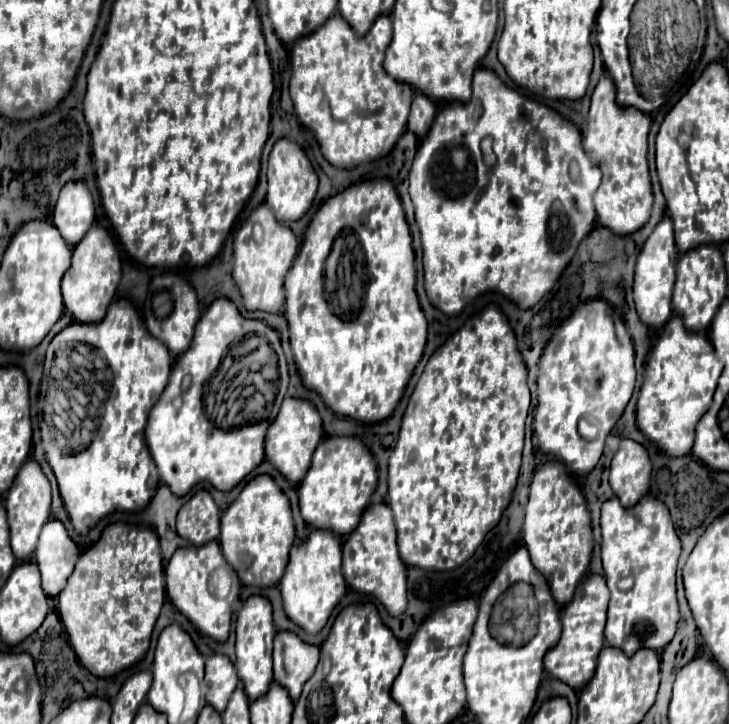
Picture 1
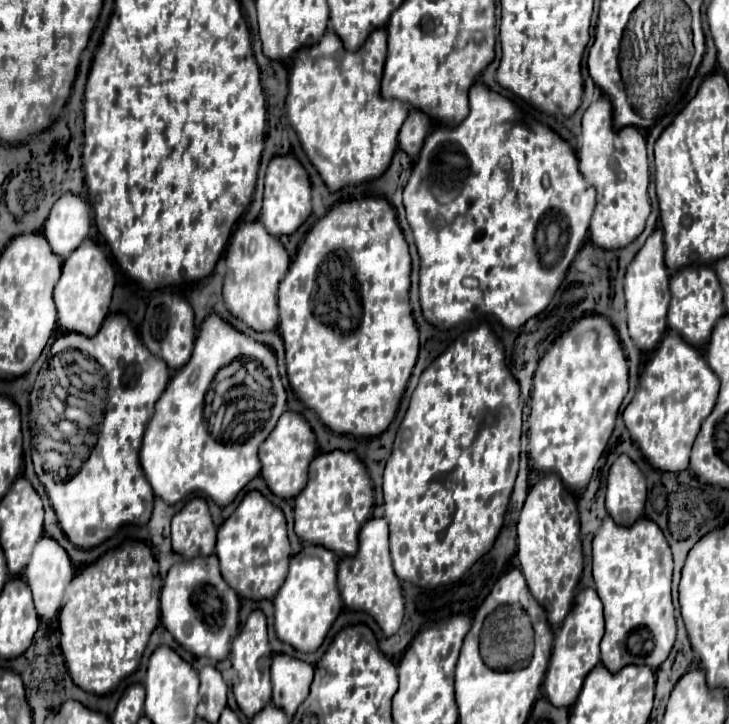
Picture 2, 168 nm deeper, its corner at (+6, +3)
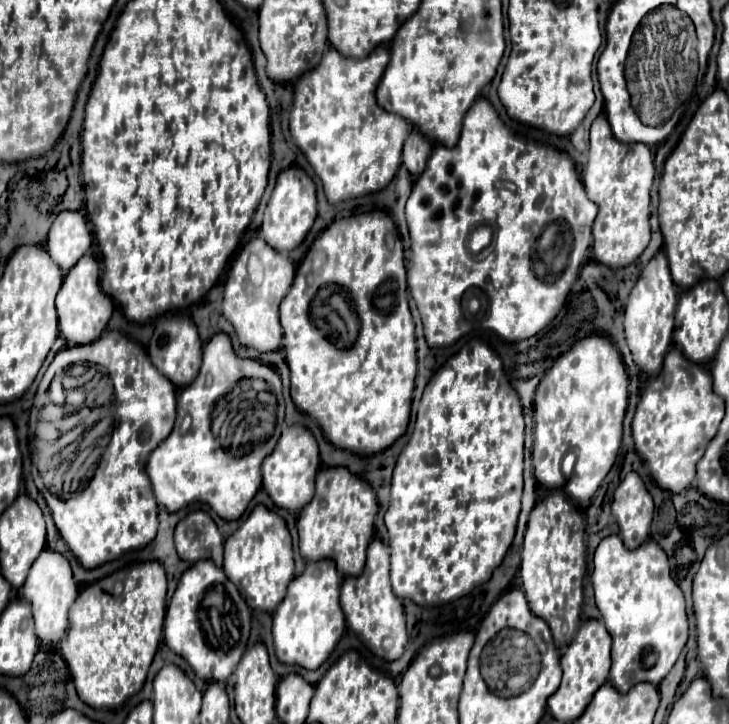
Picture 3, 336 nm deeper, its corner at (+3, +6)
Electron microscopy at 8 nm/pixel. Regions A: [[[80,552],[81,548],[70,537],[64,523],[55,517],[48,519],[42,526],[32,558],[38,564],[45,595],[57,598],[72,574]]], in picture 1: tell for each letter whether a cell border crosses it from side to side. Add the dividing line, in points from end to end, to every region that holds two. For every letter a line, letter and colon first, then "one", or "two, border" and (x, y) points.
A: one

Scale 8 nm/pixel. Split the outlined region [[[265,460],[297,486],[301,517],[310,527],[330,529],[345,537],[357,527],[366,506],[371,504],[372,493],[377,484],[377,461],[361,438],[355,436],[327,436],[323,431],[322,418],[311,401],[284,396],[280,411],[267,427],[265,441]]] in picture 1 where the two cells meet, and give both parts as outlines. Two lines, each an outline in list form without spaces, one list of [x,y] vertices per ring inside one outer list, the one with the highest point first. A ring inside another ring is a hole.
[[[284,396],[280,411],[276,418],[267,427],[264,447],[265,460],[274,464],[274,467],[290,481],[294,486],[300,484],[305,472],[308,472],[309,464],[317,444],[325,438],[322,418],[311,401]]]
[[[326,435],[317,444],[308,472],[297,486],[301,517],[310,527],[330,529],[345,537],[357,527],[365,507],[371,504],[377,481],[377,461],[361,438]]]

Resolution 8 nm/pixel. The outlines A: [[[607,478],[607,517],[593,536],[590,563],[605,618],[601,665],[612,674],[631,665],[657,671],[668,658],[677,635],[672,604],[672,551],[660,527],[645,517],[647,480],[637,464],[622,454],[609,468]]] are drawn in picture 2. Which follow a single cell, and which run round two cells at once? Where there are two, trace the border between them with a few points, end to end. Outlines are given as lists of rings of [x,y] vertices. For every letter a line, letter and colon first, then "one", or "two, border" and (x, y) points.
A: two, border (607, 515), (619, 526), (631, 526), (638, 519), (644, 517)

